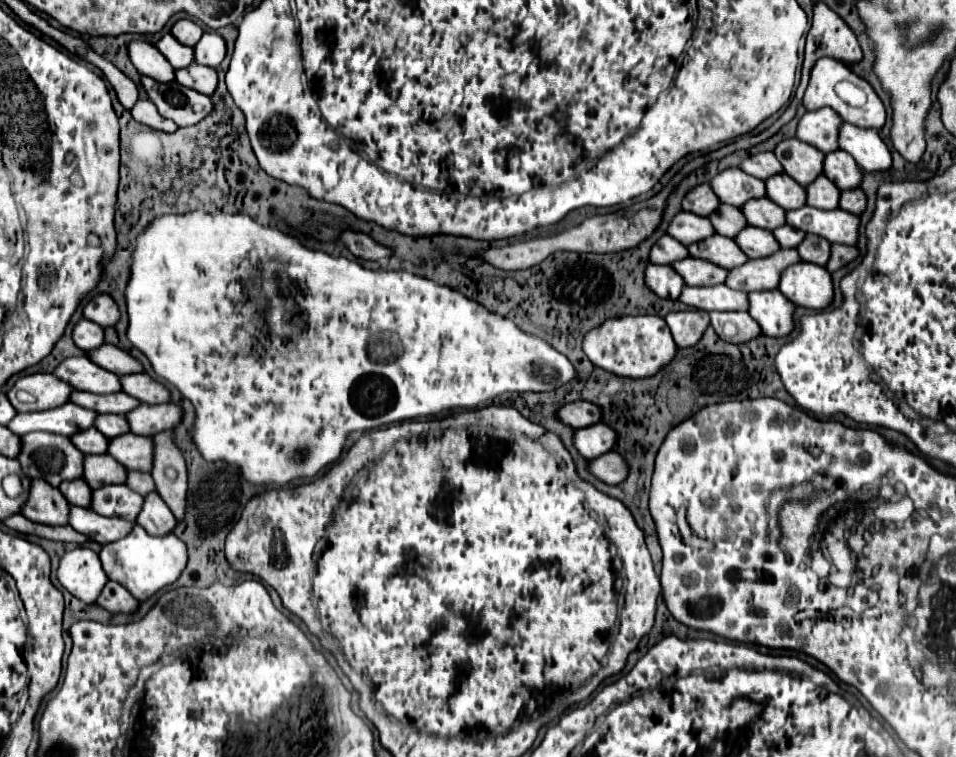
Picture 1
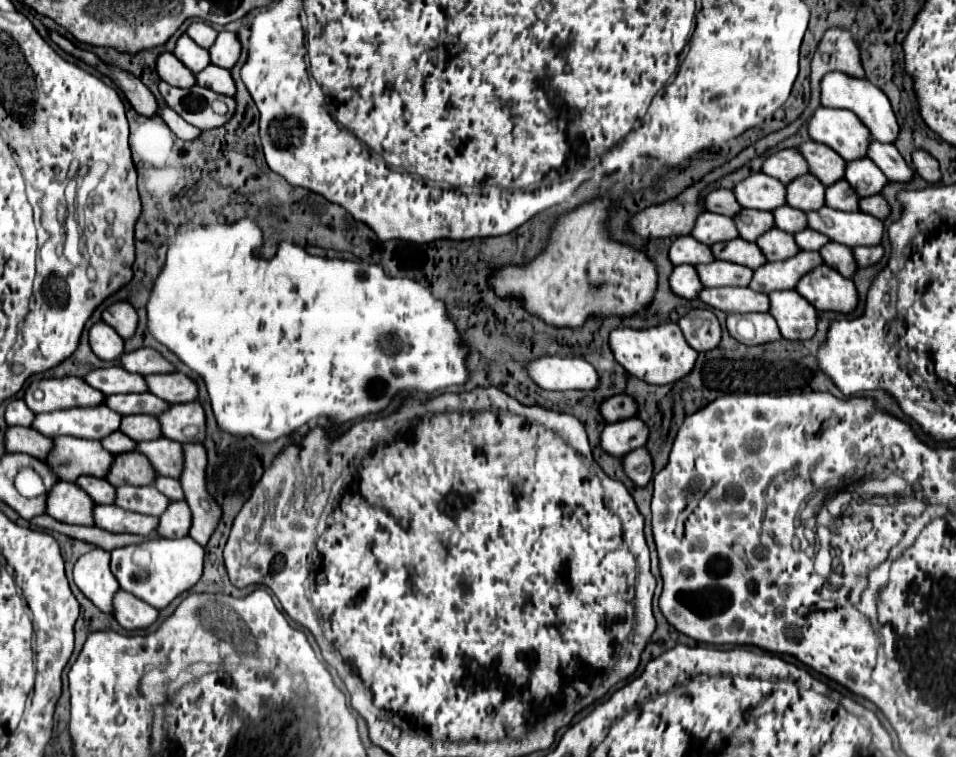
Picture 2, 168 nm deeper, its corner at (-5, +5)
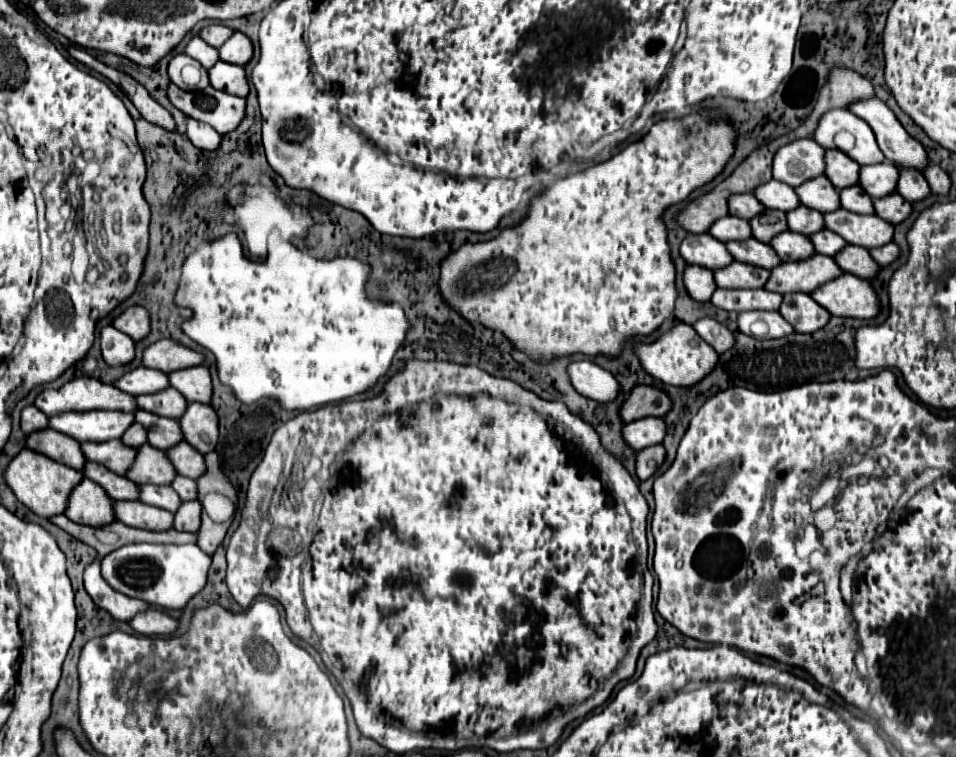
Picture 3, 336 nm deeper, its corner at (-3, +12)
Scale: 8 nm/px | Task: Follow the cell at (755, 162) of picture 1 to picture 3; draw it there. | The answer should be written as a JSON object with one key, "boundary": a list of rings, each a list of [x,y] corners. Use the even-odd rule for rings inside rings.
{"boundary":[[[812,138],[794,140],[774,154],[772,176],[792,188],[824,174],[824,148]]]}

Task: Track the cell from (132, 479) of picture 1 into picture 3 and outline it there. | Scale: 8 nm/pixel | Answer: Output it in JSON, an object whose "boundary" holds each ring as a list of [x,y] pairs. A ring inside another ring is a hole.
{"boundary":[[[176,476],[176,480],[170,484],[182,500],[194,500],[196,498],[196,482],[184,476]]]}

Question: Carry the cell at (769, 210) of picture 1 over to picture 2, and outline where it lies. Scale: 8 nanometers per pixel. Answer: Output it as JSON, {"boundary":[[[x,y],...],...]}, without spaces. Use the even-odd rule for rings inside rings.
{"boundary":[[[788,205],[778,207],[774,211],[774,219],[776,219],[776,227],[786,231],[786,233],[798,233],[798,231],[804,231],[808,227],[806,213],[800,209],[792,209]]]}

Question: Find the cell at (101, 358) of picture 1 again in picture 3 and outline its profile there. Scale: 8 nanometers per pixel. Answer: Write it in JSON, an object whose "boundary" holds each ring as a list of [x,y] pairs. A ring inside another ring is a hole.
{"boundary":[[[158,340],[150,344],[144,354],[142,354],[142,366],[162,370],[162,372],[172,372],[172,370],[182,370],[190,366],[202,364],[204,356],[198,352],[192,352],[174,340]]]}

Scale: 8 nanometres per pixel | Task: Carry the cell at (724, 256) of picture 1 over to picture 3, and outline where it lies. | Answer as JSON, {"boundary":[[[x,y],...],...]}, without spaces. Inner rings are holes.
{"boundary":[[[756,238],[726,242],[726,250],[732,254],[734,260],[746,262],[746,264],[756,264],[760,268],[768,268],[770,270],[770,268],[780,264],[778,254],[774,254],[774,250],[768,244],[758,242]]]}

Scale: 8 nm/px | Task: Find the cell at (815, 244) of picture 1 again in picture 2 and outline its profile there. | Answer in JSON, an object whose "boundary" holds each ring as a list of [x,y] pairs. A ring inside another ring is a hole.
{"boundary":[[[828,243],[826,247],[822,247],[820,255],[824,257],[824,263],[830,269],[836,269],[844,277],[854,277],[858,263],[856,263],[850,247],[844,247],[844,245],[838,245],[838,243]]]}

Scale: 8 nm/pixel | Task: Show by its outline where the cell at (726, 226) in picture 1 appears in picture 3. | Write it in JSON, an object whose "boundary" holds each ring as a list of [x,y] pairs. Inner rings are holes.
{"boundary":[[[764,210],[762,214],[750,218],[752,236],[760,242],[770,242],[772,236],[784,232],[786,226],[786,214],[782,210]]]}

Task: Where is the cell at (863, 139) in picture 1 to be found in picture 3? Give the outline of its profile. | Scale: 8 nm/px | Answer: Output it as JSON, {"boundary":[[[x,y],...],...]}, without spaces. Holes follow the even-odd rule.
{"boundary":[[[898,166],[898,172],[900,172],[900,178],[898,178],[898,188],[896,190],[908,202],[922,200],[930,194],[930,186],[928,186],[928,182],[926,182],[926,178],[920,170]]]}

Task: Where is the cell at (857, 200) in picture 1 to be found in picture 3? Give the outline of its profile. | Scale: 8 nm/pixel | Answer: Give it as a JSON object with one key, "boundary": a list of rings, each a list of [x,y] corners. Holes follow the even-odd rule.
{"boundary":[[[892,192],[888,196],[882,196],[882,198],[876,198],[874,200],[874,210],[880,218],[884,218],[886,222],[890,224],[900,224],[902,220],[906,220],[912,212],[912,204],[898,194],[898,192]]]}

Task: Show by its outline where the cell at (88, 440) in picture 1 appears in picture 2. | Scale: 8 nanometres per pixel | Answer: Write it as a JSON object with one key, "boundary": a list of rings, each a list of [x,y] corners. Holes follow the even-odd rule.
{"boundary":[[[116,431],[116,433],[108,435],[108,439],[102,439],[102,447],[106,451],[110,451],[112,455],[120,455],[120,453],[126,453],[126,451],[136,449],[136,441],[132,441],[122,431]]]}

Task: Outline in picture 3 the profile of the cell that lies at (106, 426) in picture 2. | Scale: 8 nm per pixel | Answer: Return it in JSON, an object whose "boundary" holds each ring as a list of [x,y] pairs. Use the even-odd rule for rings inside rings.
{"boundary":[[[90,410],[90,412],[64,412],[48,418],[48,426],[76,438],[78,442],[106,442],[120,438],[134,422],[134,416],[120,410]]]}

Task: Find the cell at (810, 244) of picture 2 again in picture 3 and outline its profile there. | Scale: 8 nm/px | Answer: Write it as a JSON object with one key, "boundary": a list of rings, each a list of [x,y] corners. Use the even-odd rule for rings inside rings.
{"boundary":[[[822,228],[822,230],[814,232],[814,234],[810,234],[808,238],[810,238],[810,242],[814,244],[816,252],[822,252],[822,254],[826,254],[826,256],[834,256],[840,248],[846,246],[846,240],[842,240],[838,234],[834,234],[834,232],[826,230],[826,228]]]}

